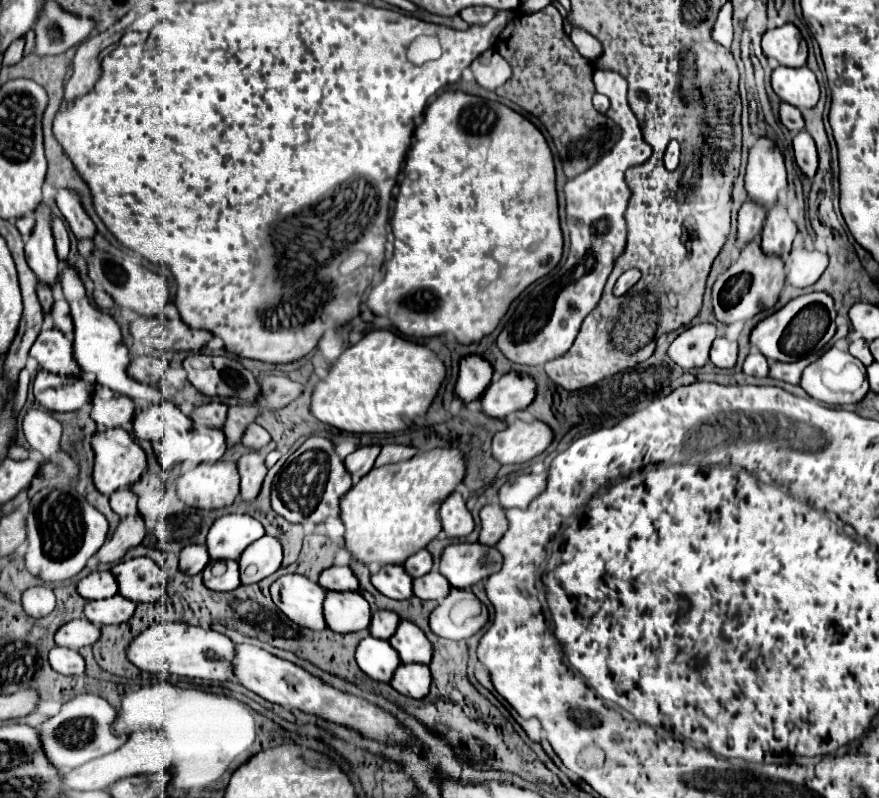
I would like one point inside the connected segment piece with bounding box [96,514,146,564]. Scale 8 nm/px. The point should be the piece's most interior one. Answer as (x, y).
(131, 531)

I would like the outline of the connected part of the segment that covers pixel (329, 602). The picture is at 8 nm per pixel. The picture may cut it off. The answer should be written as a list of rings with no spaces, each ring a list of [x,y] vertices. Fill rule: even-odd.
[[[326,592],[324,618],[334,632],[358,632],[370,624],[370,606],[358,592]]]

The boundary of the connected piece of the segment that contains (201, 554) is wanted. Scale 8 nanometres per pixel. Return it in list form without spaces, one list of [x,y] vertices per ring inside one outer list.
[[[190,544],[180,552],[180,570],[184,574],[200,574],[202,568],[210,562],[206,546]]]

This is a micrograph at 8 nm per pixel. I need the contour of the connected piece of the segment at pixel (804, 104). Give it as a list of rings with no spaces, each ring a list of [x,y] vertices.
[[[778,66],[772,72],[772,88],[780,100],[800,110],[814,108],[820,98],[818,80],[808,66],[802,66],[802,68]]]

